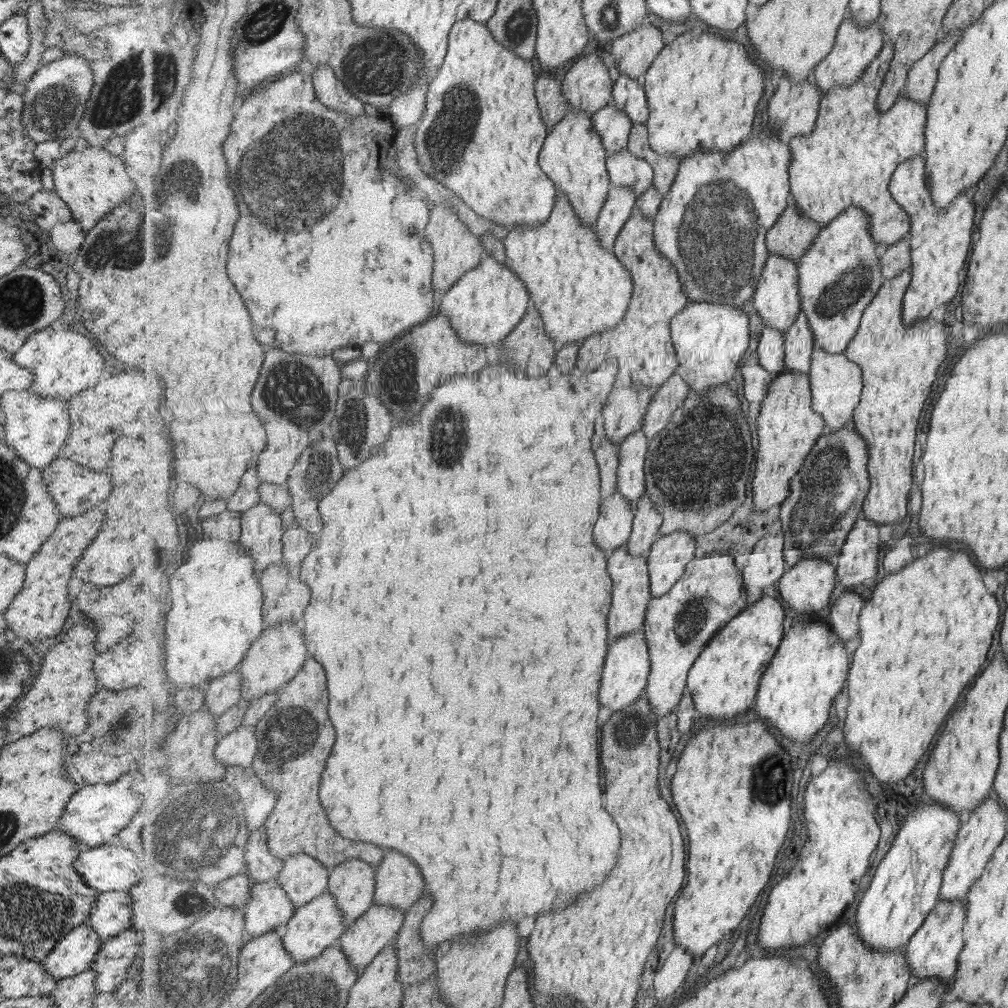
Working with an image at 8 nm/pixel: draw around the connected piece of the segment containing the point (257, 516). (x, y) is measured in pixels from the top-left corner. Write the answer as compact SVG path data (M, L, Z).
M267 503L242 513L241 544L248 550L249 558L256 560L256 572L260 574L284 556L283 520Z

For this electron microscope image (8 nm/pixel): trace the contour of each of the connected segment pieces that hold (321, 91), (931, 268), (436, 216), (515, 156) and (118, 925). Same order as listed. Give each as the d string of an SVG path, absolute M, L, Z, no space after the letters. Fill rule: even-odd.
M319 65L313 75L317 96L323 104L354 117L364 113L362 99L347 88L345 81L337 76L332 66Z
M920 154L901 163L890 184L895 200L911 215L912 281L904 296L904 320L909 326L927 319L937 306L946 305L957 296L975 228L977 206L973 199L963 193L949 207L941 209L936 207L928 181L926 158Z
M450 200L434 205L424 234L426 240L432 242L435 251L434 287L438 297L445 294L467 272L477 268L485 258L486 250L482 237L475 236L469 230L469 226L459 218L459 214Z
M473 19L460 20L451 31L446 59L430 84L426 110L415 134L419 164L425 173L437 178L445 188L455 190L458 198L477 215L508 229L545 224L554 211L555 196L559 194L555 181L540 164L549 128L539 106L537 81L535 64L531 59L524 59L502 45L487 24Z
M127 892L99 893L91 905L85 924L99 935L101 942L106 941L129 926L129 902L131 898Z

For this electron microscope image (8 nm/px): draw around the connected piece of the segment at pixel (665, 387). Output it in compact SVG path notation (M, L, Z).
M678 373L671 376L667 383L662 384L652 400L642 426L649 440L657 438L662 430L667 428L675 412L683 407L690 391L690 384Z

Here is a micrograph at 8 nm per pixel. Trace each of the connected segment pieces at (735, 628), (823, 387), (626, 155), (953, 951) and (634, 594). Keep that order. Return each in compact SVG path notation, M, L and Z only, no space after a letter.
M769 592L757 603L741 611L714 636L695 661L688 676L688 689L700 713L723 720L735 718L756 704L762 676L777 654L782 640L786 638L783 620L785 606Z
M816 347L809 380L814 396L814 410L825 417L826 431L838 431L849 427L854 420L853 416L864 389L863 370L859 364L851 362L845 353L830 354L825 352L825 349Z
M627 148L609 155L607 168L613 186L631 187L639 197L654 184L654 166Z
M941 901L931 912L923 926L905 946L906 956L911 962L913 980L936 977L942 982L955 982L959 960L966 946L966 907L963 901Z
M619 547L608 557L608 571L614 580L613 600L609 620L610 640L629 635L645 627L652 596L648 557L632 555L627 547Z

